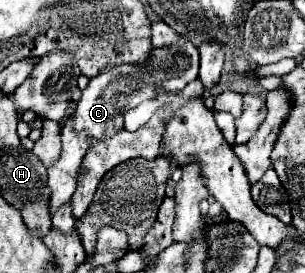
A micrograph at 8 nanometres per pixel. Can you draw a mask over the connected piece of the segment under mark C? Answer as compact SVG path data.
M180 35L182 45L178 49L156 47L150 53L150 61L146 65L112 65L102 69L98 77L92 77L88 87L82 91L80 101L76 103L74 113L66 119L62 127L62 153L60 159L48 167L48 185L52 189L50 195L50 211L54 213L62 203L66 203L74 189L80 175L80 163L88 149L88 139L108 139L114 133L124 129L124 113L146 99L154 99L158 89L166 89L166 93L178 93L190 81L198 79L198 47L190 45L186 37Z

